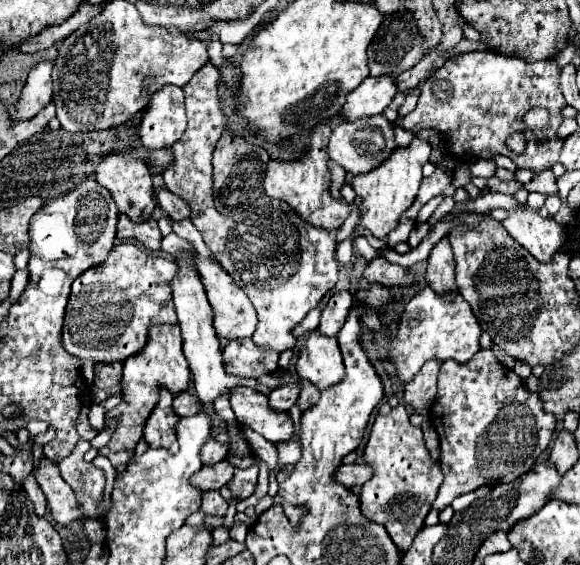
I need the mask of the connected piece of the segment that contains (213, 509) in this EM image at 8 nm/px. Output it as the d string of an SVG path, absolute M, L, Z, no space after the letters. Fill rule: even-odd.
M210 491L206 495L202 495L202 507L200 507L206 515L218 515L224 517L228 511L228 503L224 501L224 497L218 491Z

